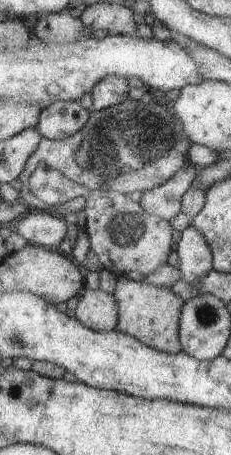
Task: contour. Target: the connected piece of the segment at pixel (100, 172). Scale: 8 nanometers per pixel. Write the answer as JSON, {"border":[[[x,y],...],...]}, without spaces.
{"border":[[[158,95],[150,97],[152,99],[130,99],[122,105],[94,111],[90,113],[90,119],[84,124],[82,131],[78,130],[64,139],[42,138],[25,161],[19,177],[22,204],[29,210],[40,209],[40,212],[48,212],[60,218],[70,211],[77,212],[85,208],[82,196],[54,205],[46,205],[34,197],[28,180],[38,163],[60,170],[66,179],[79,183],[88,190],[108,190],[124,195],[132,191],[143,193],[170,179],[190,162],[186,150],[192,143],[183,134],[179,119],[172,115],[172,107],[168,107],[168,103],[158,103]]]}

